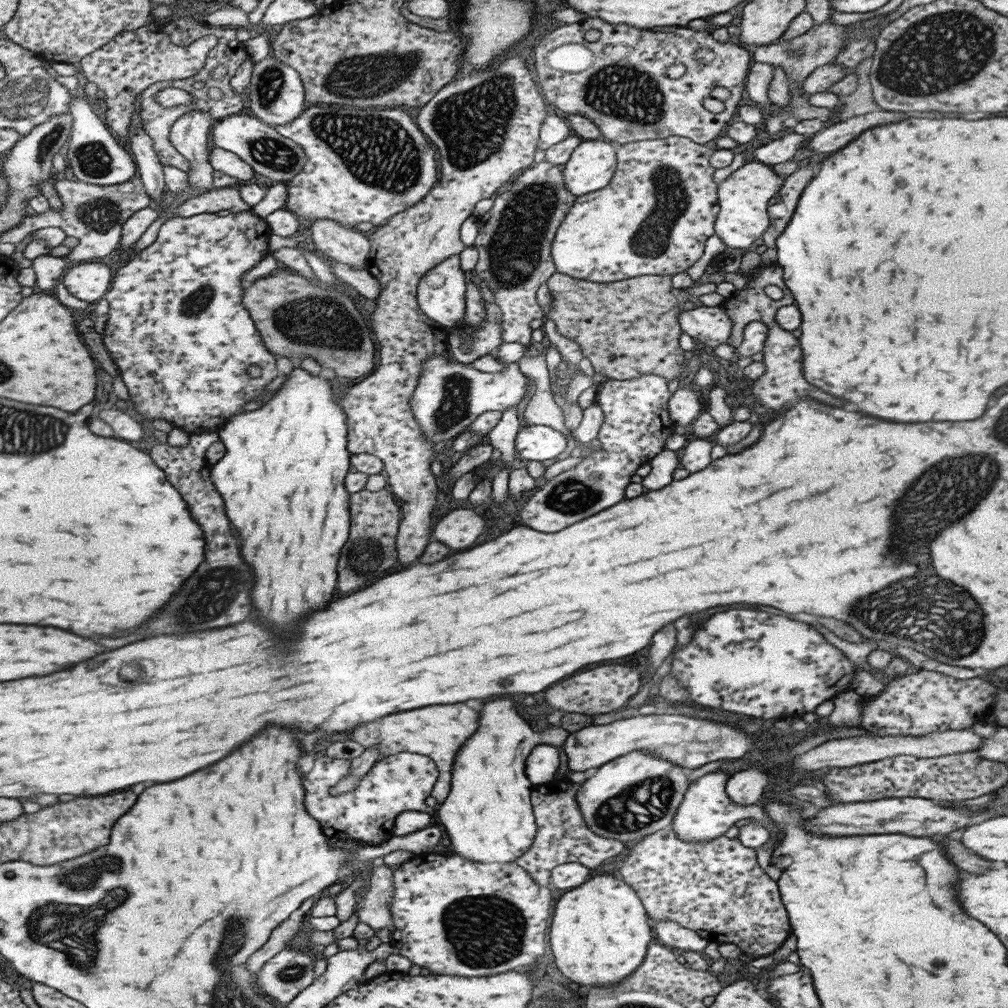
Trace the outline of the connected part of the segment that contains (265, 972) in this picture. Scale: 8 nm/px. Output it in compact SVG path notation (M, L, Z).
M289 948L268 960L257 973L262 992L285 1006L311 986L315 979L315 961Z

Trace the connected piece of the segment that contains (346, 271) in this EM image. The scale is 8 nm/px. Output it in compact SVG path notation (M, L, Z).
M343 263L331 265L336 276L338 276L341 281L353 286L359 295L372 300L380 298L382 282L378 278L375 278L366 268L363 270L355 270Z

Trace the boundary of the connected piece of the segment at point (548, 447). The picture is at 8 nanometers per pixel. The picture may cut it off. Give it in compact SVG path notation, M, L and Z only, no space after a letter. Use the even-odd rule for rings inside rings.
M527 425L517 431L514 438L516 454L523 460L539 461L561 454L567 440L558 430L549 426Z

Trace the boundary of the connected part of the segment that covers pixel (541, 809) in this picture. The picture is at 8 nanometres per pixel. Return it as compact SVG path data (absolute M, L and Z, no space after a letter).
M560 777L535 785L532 790L532 813L535 815L536 833L531 848L517 857L515 863L525 869L542 887L551 888L549 872L564 862L575 862L587 869L595 869L605 860L609 861L610 858L624 854L623 848L628 845L621 840L601 838L586 827L576 803L579 787L579 783Z

